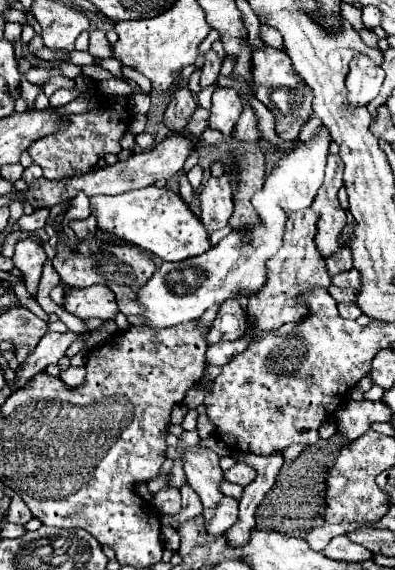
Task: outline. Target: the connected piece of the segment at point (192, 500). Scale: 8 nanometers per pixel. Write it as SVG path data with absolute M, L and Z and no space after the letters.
M184 483L184 485L180 487L180 493L182 493L182 511L180 511L178 515L172 515L170 519L162 519L162 525L176 527L180 521L192 519L192 517L196 517L196 515L202 513L200 497L198 497L196 491L190 487L190 483Z

